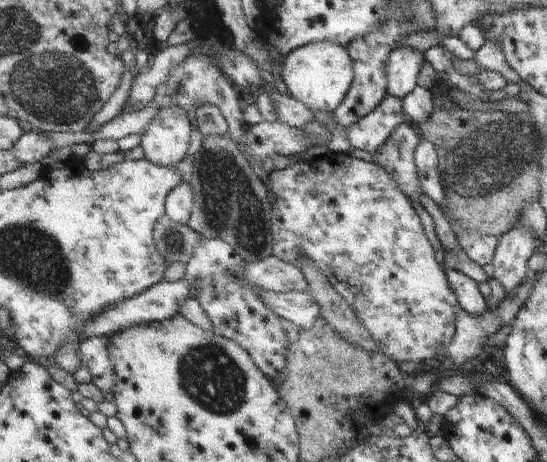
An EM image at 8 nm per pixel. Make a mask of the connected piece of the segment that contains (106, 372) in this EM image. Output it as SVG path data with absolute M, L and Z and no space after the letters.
M94 336L80 342L79 359L88 368L91 382L105 393L113 393L118 385L118 375L110 353L111 336Z

